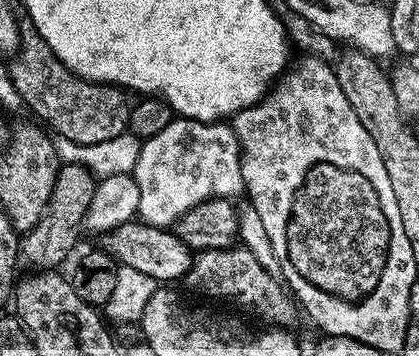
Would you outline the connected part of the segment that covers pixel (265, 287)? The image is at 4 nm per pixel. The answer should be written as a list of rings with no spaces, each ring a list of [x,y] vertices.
[[[243,246],[222,252],[197,251],[192,267],[188,270],[186,284],[212,300],[233,304],[234,307],[265,320],[264,324],[268,326],[290,326],[288,324],[296,320],[298,308],[285,285],[275,275],[267,273],[257,258],[250,254],[250,250]]]

